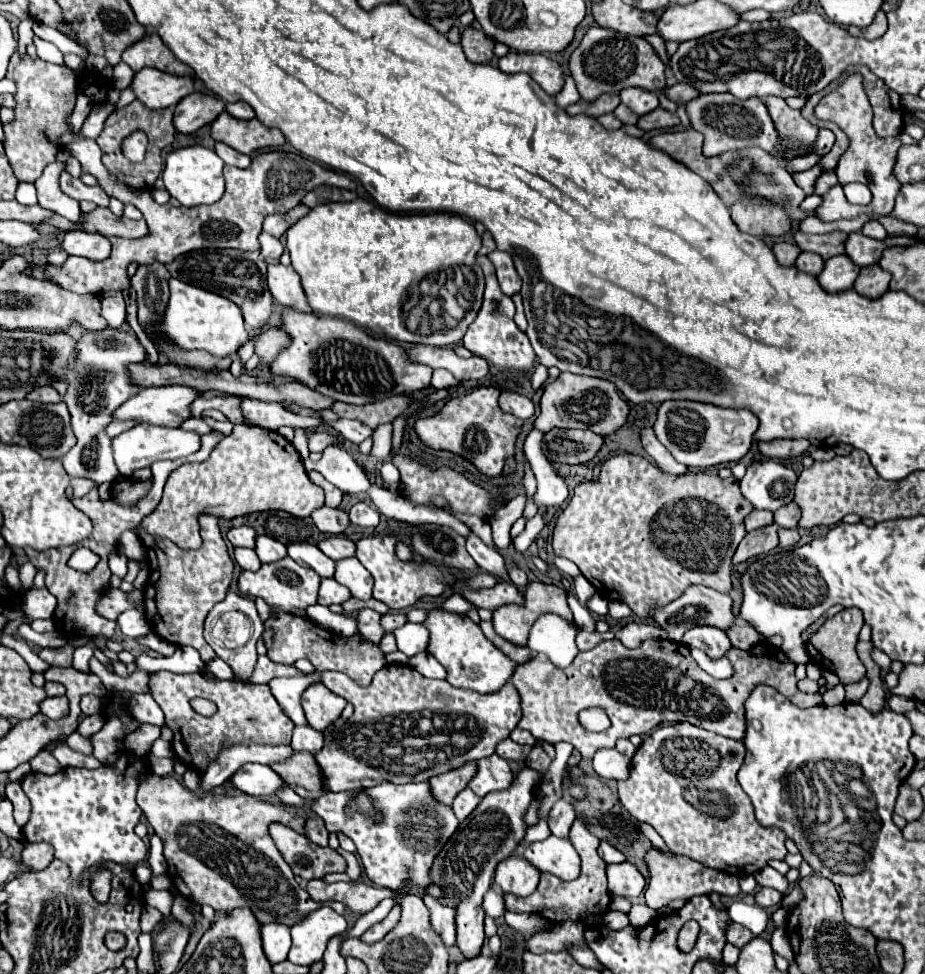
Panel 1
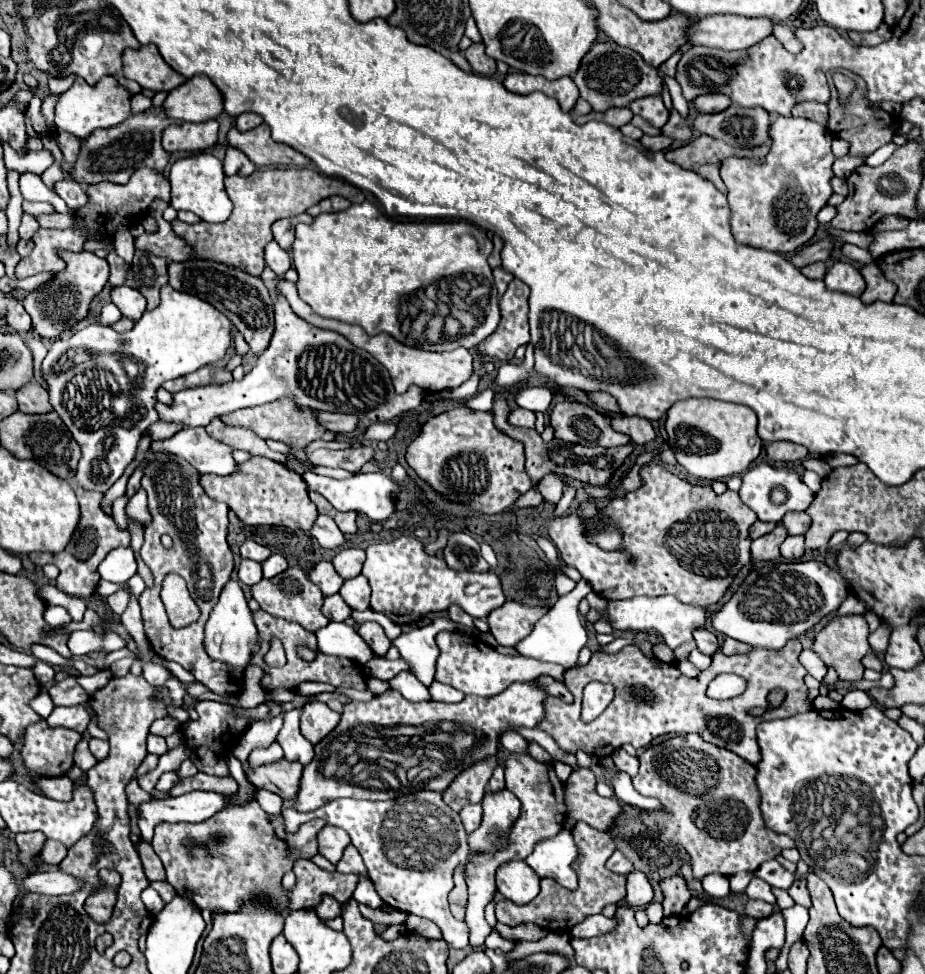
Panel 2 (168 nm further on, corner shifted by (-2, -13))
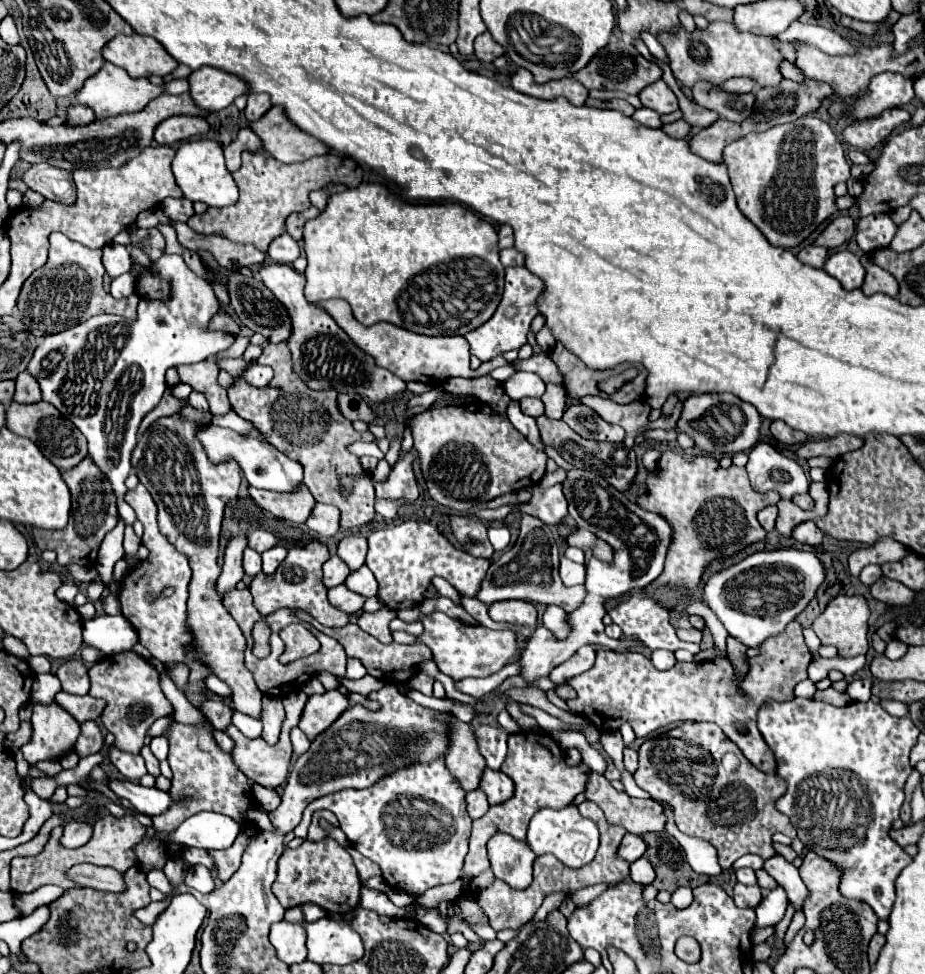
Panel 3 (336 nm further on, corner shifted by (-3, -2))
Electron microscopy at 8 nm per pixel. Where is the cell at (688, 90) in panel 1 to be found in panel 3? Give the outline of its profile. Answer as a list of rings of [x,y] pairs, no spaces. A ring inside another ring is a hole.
[[[729,79],[721,85],[721,89],[729,91],[729,93],[751,93],[757,89],[757,83],[753,79]]]

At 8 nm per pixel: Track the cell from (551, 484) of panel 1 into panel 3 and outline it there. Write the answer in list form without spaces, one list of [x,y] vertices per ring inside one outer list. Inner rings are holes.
[[[547,383],[547,391],[543,393],[541,401],[545,403],[545,415],[551,419],[561,419],[567,403],[567,393],[561,385]]]

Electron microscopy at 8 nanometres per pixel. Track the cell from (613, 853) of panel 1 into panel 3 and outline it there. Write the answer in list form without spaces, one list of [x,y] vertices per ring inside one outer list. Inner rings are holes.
[[[631,833],[625,835],[625,839],[623,839],[621,847],[619,847],[619,855],[621,855],[625,861],[629,861],[629,863],[633,863],[633,861],[637,861],[639,857],[643,857],[645,851],[647,851],[647,843],[643,841],[643,837],[631,835]]]

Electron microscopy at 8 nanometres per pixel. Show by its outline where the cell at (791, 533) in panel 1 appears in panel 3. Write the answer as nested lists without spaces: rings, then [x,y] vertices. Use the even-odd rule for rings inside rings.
[[[805,521],[793,529],[793,539],[805,545],[819,545],[823,539],[823,533],[815,525],[815,521]]]

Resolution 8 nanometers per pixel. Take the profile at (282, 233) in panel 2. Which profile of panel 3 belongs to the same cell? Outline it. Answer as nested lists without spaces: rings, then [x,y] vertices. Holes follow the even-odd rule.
[[[309,207],[309,209],[301,211],[301,213],[291,213],[291,215],[287,217],[287,221],[285,221],[287,233],[289,233],[295,241],[301,241],[301,239],[303,239],[303,225],[305,225],[309,219],[317,217],[317,215],[319,215],[319,209],[317,209],[317,207]]]

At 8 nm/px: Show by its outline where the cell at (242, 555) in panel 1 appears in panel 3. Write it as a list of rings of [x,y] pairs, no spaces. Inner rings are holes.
[[[247,547],[245,553],[243,553],[243,569],[251,577],[259,575],[261,573],[261,555],[257,551],[253,551],[253,549]]]

